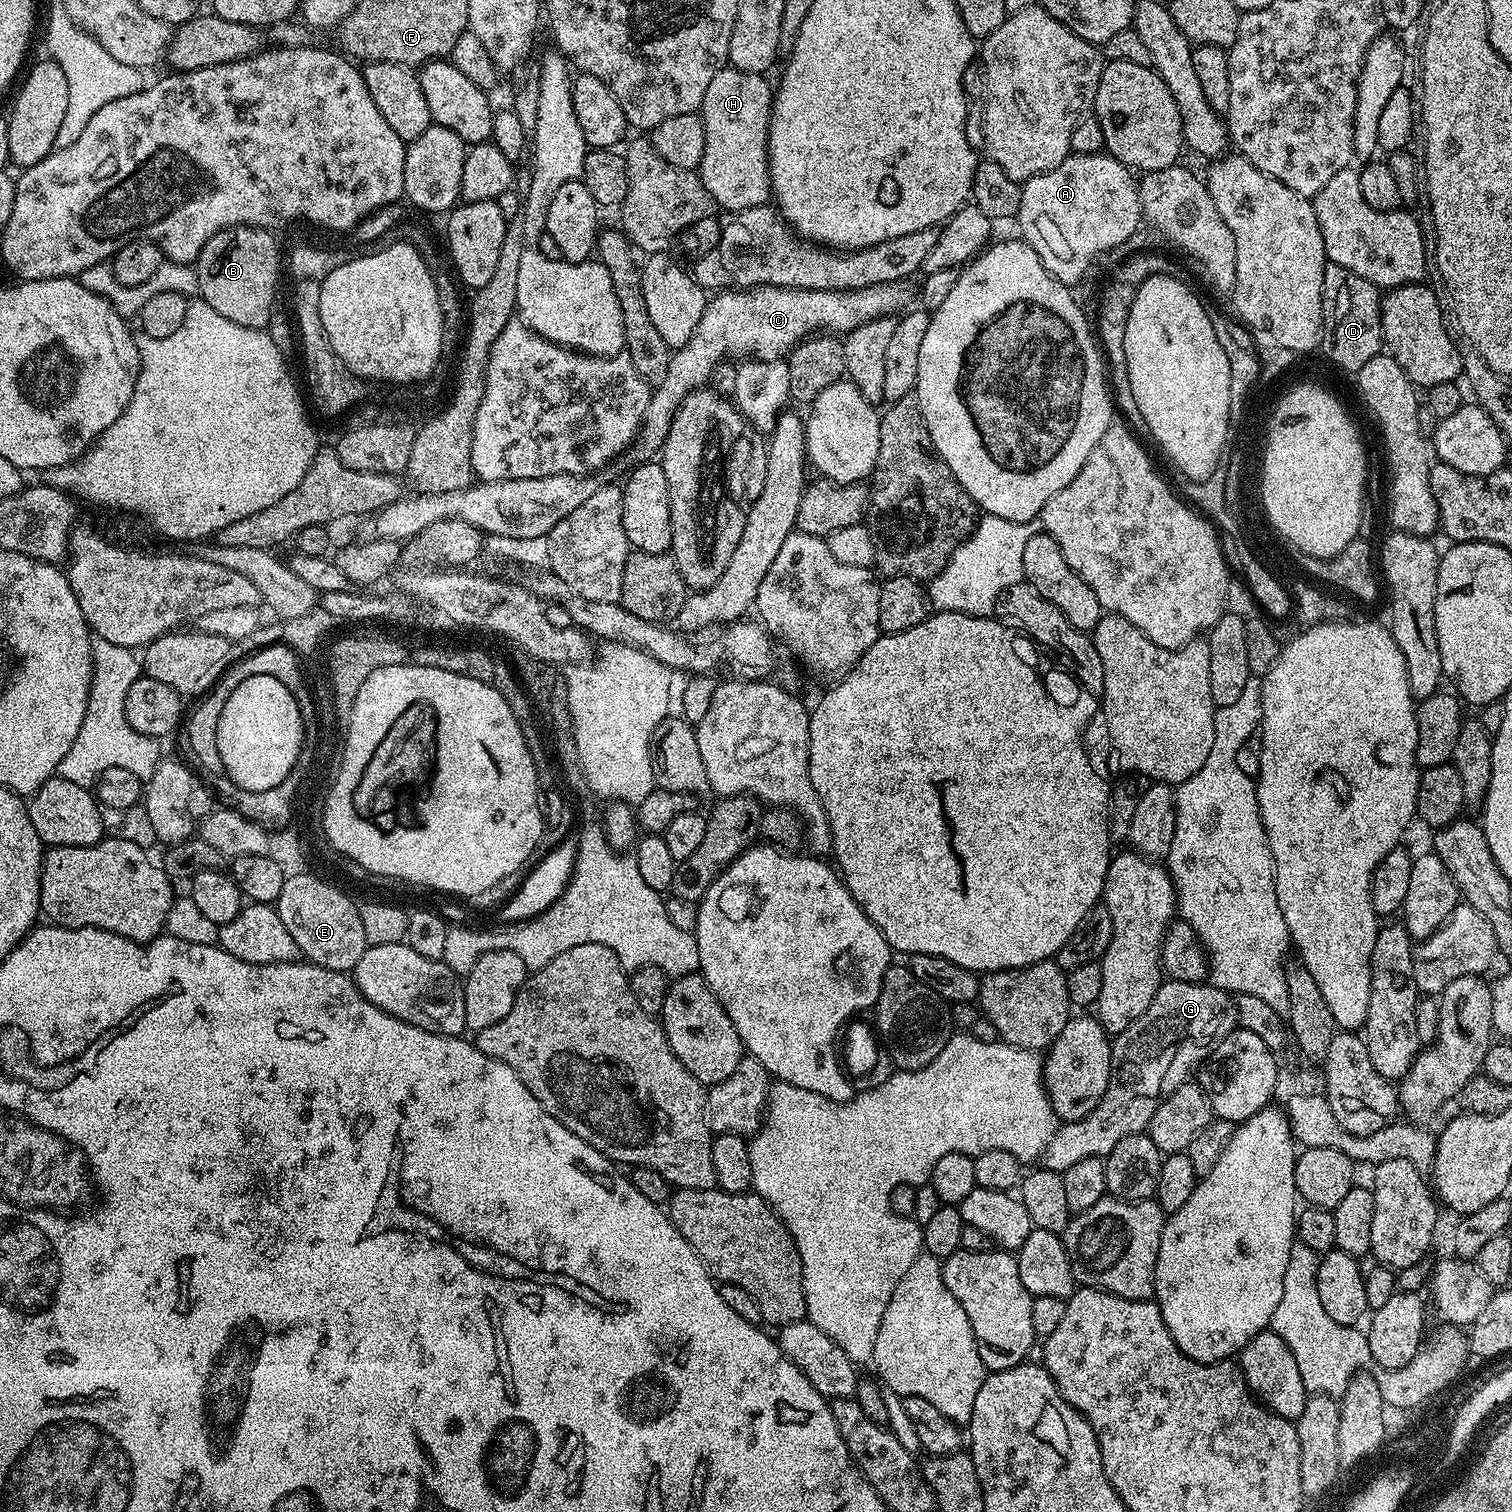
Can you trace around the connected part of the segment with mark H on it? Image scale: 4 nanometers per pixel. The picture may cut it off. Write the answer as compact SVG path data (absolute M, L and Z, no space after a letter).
M726 66L718 70L714 78L710 78L710 86L706 86L706 94L698 109L698 115L702 118L706 130L706 146L702 150L698 175L702 186L710 190L710 198L714 198L717 209L724 211L725 208L728 214L769 203L772 196L772 179L768 169L768 131L774 88L771 83L768 85L768 78L759 72L743 72Z

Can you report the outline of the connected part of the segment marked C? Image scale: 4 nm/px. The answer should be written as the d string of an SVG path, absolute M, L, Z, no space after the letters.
M911 279L894 280L853 292L775 288L769 284L760 288L717 291L708 301L702 322L698 322L698 330L690 334L690 342L672 352L665 380L655 385L640 424L640 434L634 441L635 451L644 455L641 457L652 458L663 449L666 434L670 434L672 419L681 402L697 388L705 387L712 379L712 372L726 358L779 360L787 357L801 340L821 330L828 334L847 334L879 316L896 316L914 300L912 283Z

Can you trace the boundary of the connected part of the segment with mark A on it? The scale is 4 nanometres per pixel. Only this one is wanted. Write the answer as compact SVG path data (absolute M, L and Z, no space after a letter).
M1095 152L1094 154L1082 154L1081 156L1070 154L1062 162L1062 166L1054 166L1054 170L1050 170L1046 174L1038 174L1034 178L1023 181L1022 184L1022 202L1020 203L1020 214L1018 223L1020 223L1019 235L1024 243L1030 245L1038 254L1040 261L1046 266L1046 270L1055 280L1060 280L1063 284L1076 286L1076 283L1083 278L1088 272L1091 264L1097 263L1098 257L1106 250L1110 250L1114 246L1118 246L1122 242L1126 242L1126 238L1130 238L1141 227L1142 213L1140 210L1140 189L1138 180L1133 169L1126 167L1122 162L1118 162L1115 158L1104 152Z

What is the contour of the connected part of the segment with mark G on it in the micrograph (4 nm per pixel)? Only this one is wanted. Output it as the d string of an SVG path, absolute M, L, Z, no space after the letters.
M1165 979L1154 994L1154 1002L1126 1030L1115 1033L1112 1040L1112 1073L1106 1094L1100 1105L1086 1118L1069 1120L1057 1127L1054 1138L1046 1146L1042 1157L1043 1167L1052 1172L1064 1173L1074 1162L1082 1162L1082 1158L1101 1158L1110 1154L1122 1138L1141 1135L1147 1129L1150 1118L1154 1118L1154 1110L1164 1101L1165 1096L1174 1094L1178 1086L1189 1083L1192 1071L1199 1069L1202 1062L1207 1061L1212 1051L1238 1026L1236 1018L1236 1001L1229 993L1216 988L1211 982L1192 983L1190 981L1174 981Z

